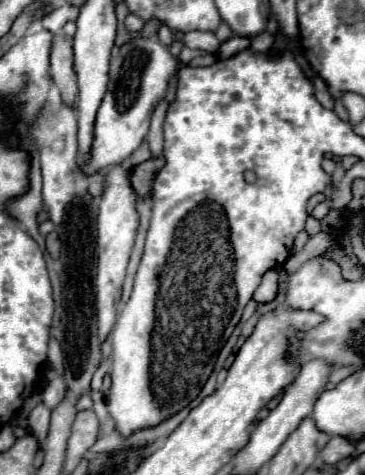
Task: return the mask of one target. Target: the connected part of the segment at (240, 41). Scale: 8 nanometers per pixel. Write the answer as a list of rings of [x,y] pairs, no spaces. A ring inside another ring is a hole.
[[[234,35],[230,37],[228,41],[224,41],[218,49],[218,57],[230,57],[232,53],[238,53],[242,49],[248,49],[250,47],[250,39],[248,37],[242,37],[242,35]]]

